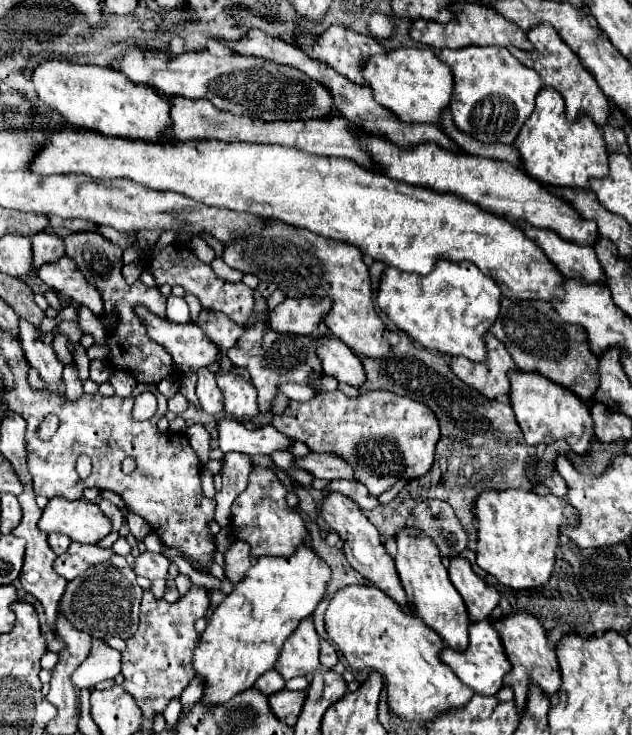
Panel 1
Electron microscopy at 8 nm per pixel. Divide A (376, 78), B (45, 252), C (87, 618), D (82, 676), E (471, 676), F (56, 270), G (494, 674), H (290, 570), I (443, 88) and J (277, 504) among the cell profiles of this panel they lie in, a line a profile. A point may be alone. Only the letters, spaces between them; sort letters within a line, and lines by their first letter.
A I
B
C
D
E G
F
H
J

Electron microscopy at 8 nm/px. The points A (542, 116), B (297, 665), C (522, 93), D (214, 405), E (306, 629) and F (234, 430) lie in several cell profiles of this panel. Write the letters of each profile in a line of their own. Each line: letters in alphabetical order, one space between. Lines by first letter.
A
B E
C
D
F

